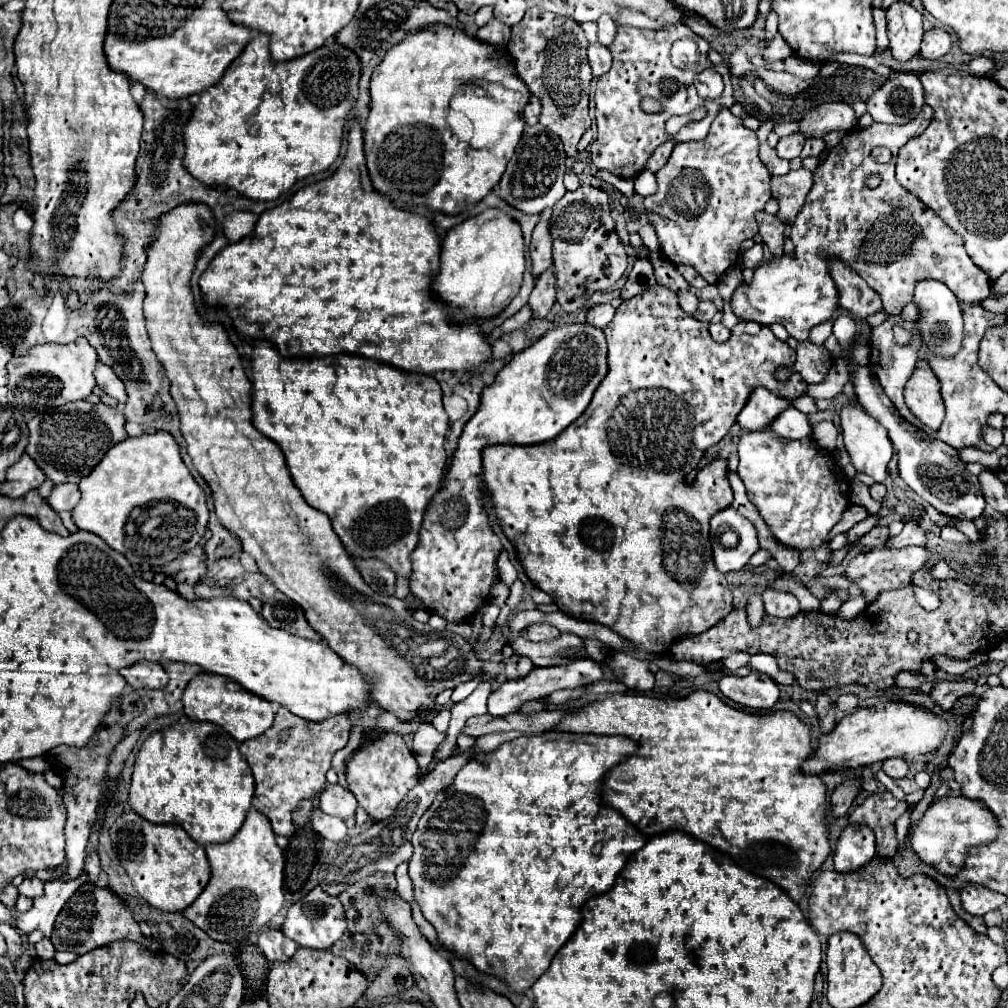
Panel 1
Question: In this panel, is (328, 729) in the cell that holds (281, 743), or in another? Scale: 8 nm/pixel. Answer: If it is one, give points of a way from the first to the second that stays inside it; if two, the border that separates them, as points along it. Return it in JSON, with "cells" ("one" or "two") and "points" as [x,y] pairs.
{"cells":"one","points":[[305,737]]}

